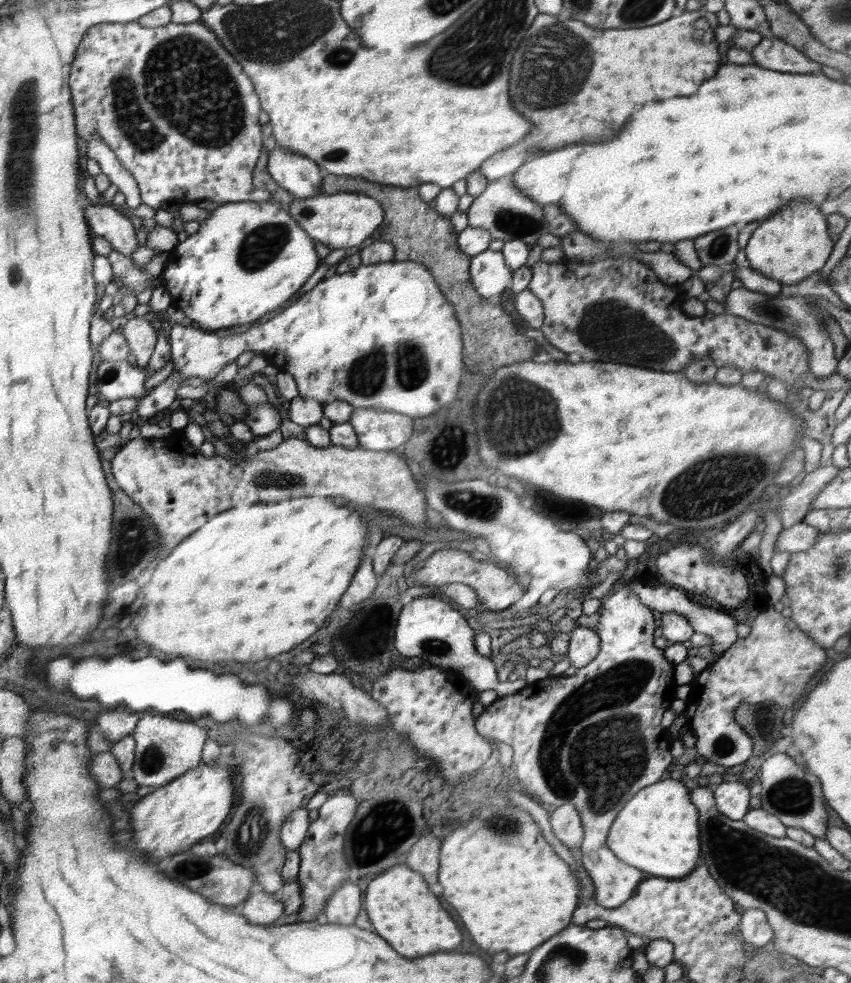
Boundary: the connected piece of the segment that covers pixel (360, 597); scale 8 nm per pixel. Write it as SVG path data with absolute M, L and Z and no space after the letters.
M370 556L362 558L360 561L358 570L348 586L348 592L344 592L342 600L340 600L340 606L342 608L352 608L354 604L363 602L366 598L370 597L374 592L376 586L378 586L379 578L373 571L373 560Z

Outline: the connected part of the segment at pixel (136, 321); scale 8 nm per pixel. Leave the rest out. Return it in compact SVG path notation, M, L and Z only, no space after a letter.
M134 317L122 328L132 356L136 357L137 366L146 368L157 343L157 329L149 317Z

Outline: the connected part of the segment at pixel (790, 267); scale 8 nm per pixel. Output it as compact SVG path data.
M797 196L772 218L762 220L743 249L749 266L766 278L783 284L798 284L826 264L835 242L829 234L828 218L819 209L820 200Z

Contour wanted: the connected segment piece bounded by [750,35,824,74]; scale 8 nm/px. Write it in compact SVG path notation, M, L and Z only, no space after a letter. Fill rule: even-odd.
M766 36L750 51L751 64L781 73L814 74L822 73L824 64L814 62L802 51L796 50L786 41Z

